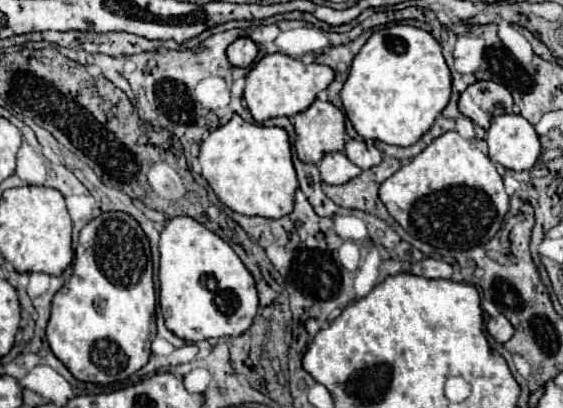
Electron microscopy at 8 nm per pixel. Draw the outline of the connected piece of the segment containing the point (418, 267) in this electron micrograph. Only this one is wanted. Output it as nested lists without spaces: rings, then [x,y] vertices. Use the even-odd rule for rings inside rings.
[[[423,259],[411,267],[411,273],[423,275],[427,279],[449,279],[455,271],[455,265],[439,261],[439,259]]]

